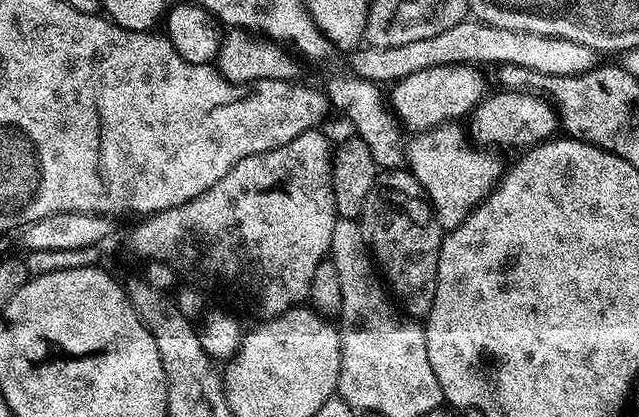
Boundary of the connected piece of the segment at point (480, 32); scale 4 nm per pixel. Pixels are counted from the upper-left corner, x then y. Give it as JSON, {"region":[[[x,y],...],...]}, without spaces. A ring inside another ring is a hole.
{"region":[[[468,18],[433,38],[421,38],[421,42],[405,42],[405,46],[388,48],[360,46],[350,53],[349,60],[350,71],[361,79],[374,81],[379,86],[390,86],[401,78],[409,78],[409,74],[417,70],[429,70],[442,64],[512,64],[529,66],[529,70],[537,70],[537,74],[576,76],[596,67],[597,53],[589,46],[581,46],[565,38],[529,34],[521,30],[505,30],[501,26],[485,24],[478,18]]]}

